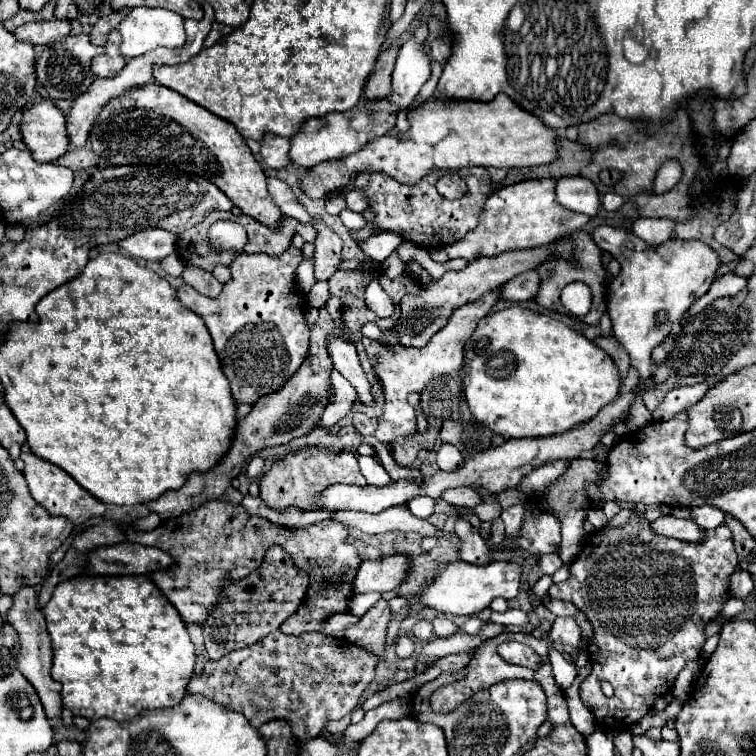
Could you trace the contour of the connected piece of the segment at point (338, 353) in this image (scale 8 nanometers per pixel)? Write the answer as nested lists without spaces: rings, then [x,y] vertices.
[[[329,336],[327,340],[329,354],[333,358],[333,366],[351,382],[351,386],[357,390],[357,398],[365,406],[373,406],[373,394],[371,394],[371,384],[361,368],[361,362],[357,358],[357,350],[353,344],[345,342],[341,336]]]

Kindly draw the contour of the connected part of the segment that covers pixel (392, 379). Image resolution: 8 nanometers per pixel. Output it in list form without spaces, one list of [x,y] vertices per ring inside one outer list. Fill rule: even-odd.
[[[491,290],[487,294],[483,294],[481,298],[459,306],[451,316],[449,322],[429,340],[427,346],[423,348],[405,348],[405,346],[383,346],[375,340],[363,338],[365,350],[369,354],[369,360],[373,362],[373,370],[377,374],[377,378],[383,384],[385,390],[385,412],[381,418],[367,418],[365,414],[355,414],[353,416],[353,424],[355,428],[363,434],[363,436],[375,436],[377,440],[391,444],[391,440],[399,438],[399,436],[413,436],[417,432],[417,422],[415,422],[415,410],[413,406],[407,402],[407,396],[411,392],[421,392],[423,386],[427,386],[427,382],[435,376],[447,376],[447,374],[457,374],[463,366],[463,348],[465,342],[471,338],[471,334],[475,332],[477,324],[481,318],[485,318],[493,304],[501,298],[501,290]]]

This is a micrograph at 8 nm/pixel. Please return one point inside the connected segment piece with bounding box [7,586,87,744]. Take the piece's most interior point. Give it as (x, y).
(35, 655)

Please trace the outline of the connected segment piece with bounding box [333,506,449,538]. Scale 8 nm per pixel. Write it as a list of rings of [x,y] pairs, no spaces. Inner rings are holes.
[[[395,506],[389,508],[381,514],[363,514],[363,512],[337,512],[335,518],[341,524],[359,528],[367,534],[381,534],[381,532],[389,532],[389,530],[403,530],[403,532],[417,532],[421,536],[437,536],[439,538],[449,538],[445,532],[437,532],[437,528],[433,528],[427,520],[415,518],[407,506]]]

